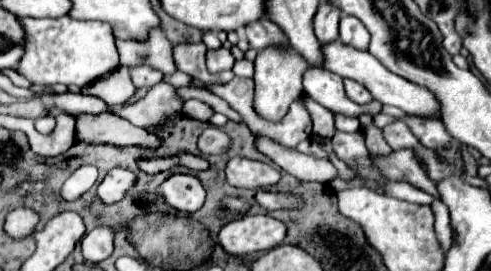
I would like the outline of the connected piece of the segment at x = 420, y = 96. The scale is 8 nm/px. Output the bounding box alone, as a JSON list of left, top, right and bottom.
[321,40,439,118]

